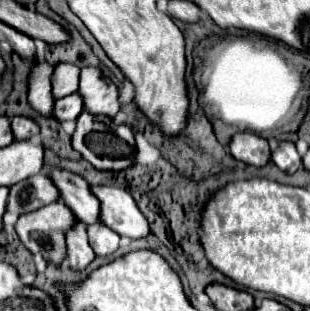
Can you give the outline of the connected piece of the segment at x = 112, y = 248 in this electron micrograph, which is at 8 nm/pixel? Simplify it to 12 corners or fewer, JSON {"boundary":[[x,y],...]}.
{"boundary":[[104,224],[88,226],[94,252],[102,258],[118,250],[120,236]]}

